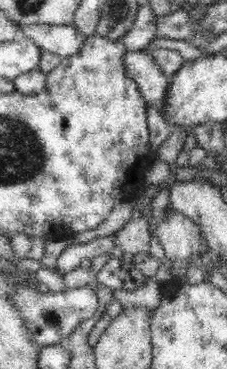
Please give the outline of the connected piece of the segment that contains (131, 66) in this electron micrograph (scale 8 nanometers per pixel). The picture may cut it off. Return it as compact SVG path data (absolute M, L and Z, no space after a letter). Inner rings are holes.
M129 51L124 56L125 71L139 88L143 99L159 112L165 109L165 97L169 89L170 79L156 64L150 52Z

